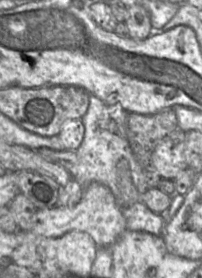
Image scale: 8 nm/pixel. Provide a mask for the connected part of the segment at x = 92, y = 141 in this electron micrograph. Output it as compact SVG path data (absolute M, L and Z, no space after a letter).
M89 95L88 110L80 119L85 128L84 138L79 148L74 151L77 162L77 174L75 175L75 181L78 182L82 188L82 196L84 189L91 183L99 183L108 187L115 197L125 218L126 230L146 232L155 236L161 236L163 228L166 225L166 220L161 217L160 214L152 212L141 201L142 194L148 189L145 184L143 168L136 160L127 138L126 123L129 115L130 112L125 112L124 110L122 111L122 109L118 106L108 106L94 95Z

